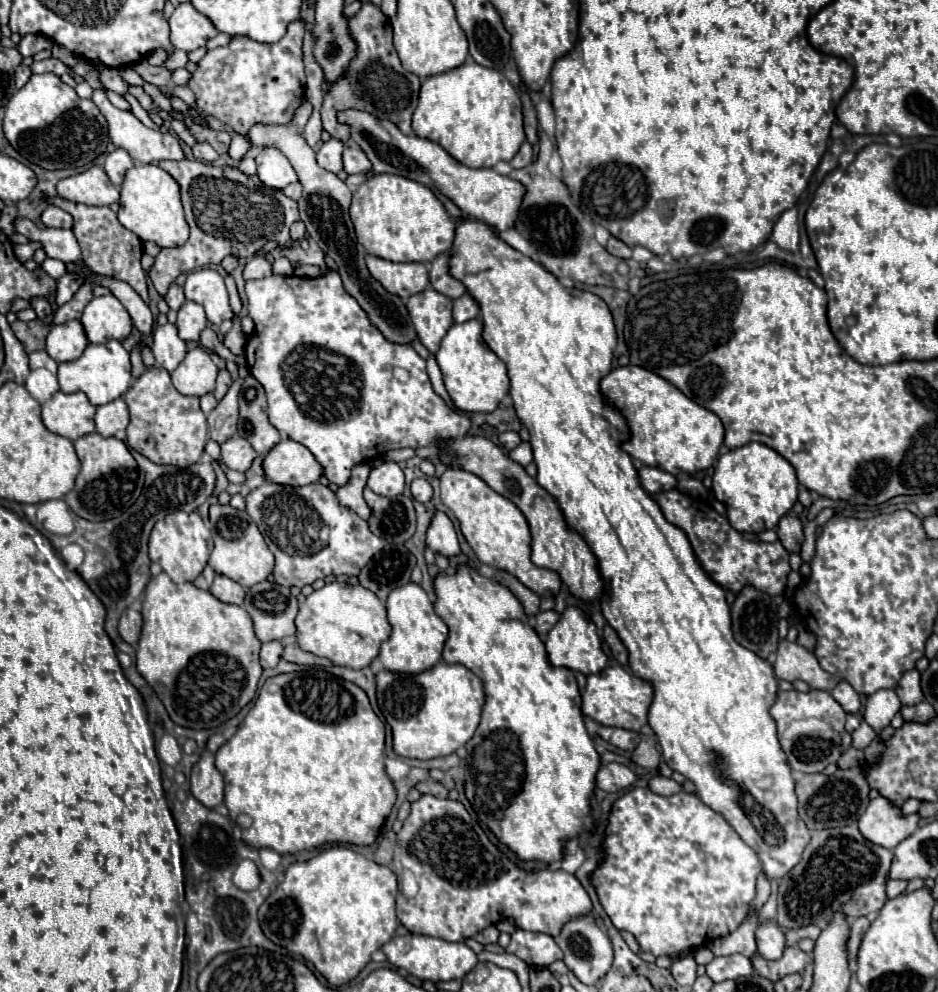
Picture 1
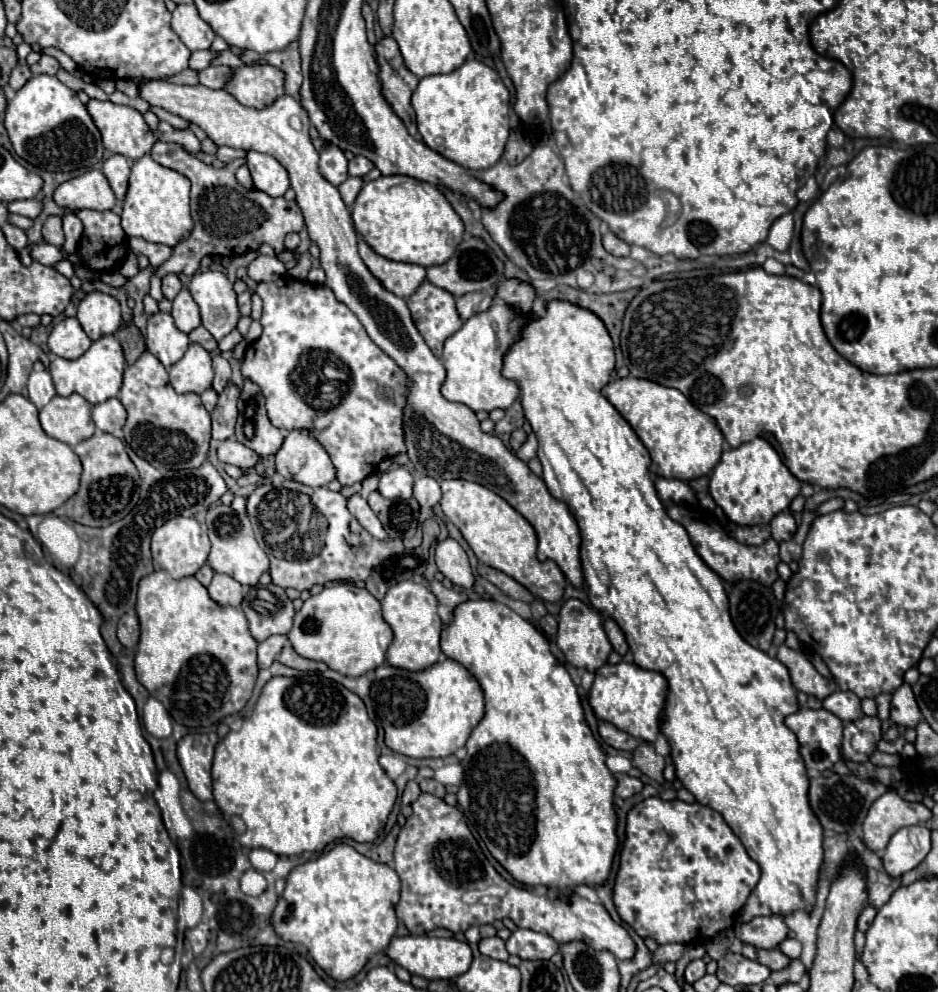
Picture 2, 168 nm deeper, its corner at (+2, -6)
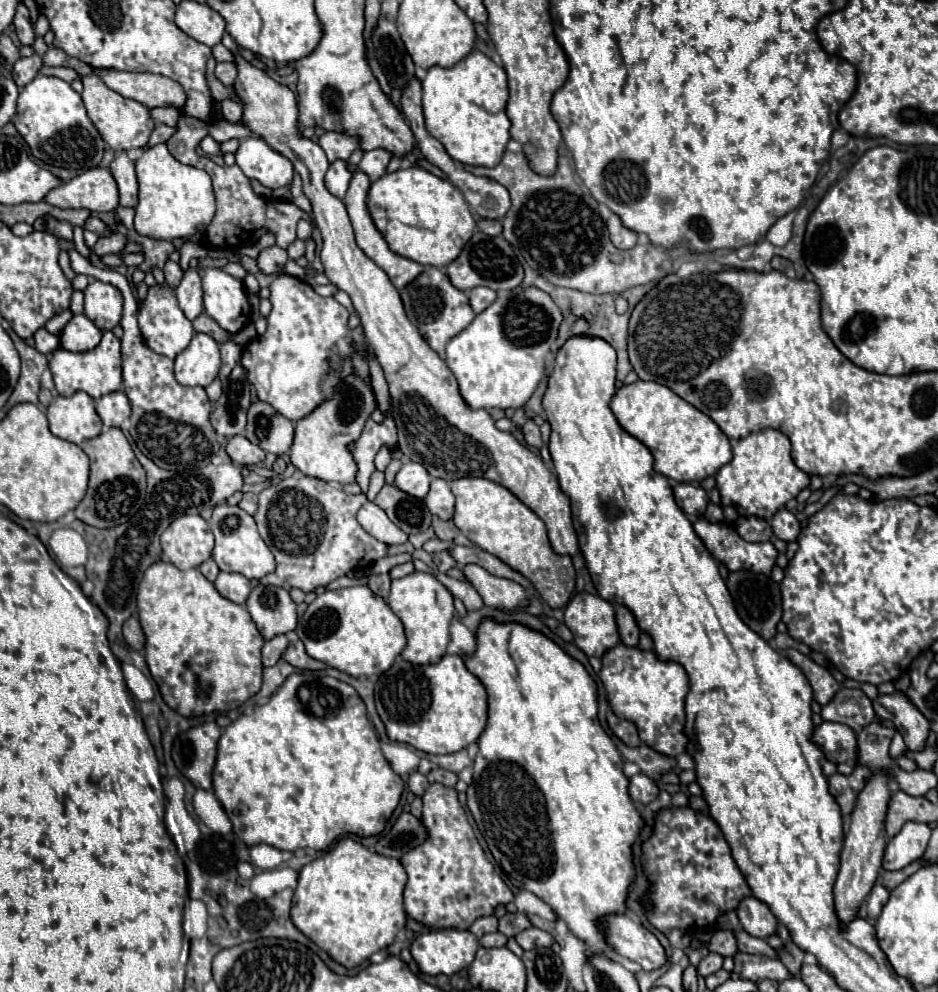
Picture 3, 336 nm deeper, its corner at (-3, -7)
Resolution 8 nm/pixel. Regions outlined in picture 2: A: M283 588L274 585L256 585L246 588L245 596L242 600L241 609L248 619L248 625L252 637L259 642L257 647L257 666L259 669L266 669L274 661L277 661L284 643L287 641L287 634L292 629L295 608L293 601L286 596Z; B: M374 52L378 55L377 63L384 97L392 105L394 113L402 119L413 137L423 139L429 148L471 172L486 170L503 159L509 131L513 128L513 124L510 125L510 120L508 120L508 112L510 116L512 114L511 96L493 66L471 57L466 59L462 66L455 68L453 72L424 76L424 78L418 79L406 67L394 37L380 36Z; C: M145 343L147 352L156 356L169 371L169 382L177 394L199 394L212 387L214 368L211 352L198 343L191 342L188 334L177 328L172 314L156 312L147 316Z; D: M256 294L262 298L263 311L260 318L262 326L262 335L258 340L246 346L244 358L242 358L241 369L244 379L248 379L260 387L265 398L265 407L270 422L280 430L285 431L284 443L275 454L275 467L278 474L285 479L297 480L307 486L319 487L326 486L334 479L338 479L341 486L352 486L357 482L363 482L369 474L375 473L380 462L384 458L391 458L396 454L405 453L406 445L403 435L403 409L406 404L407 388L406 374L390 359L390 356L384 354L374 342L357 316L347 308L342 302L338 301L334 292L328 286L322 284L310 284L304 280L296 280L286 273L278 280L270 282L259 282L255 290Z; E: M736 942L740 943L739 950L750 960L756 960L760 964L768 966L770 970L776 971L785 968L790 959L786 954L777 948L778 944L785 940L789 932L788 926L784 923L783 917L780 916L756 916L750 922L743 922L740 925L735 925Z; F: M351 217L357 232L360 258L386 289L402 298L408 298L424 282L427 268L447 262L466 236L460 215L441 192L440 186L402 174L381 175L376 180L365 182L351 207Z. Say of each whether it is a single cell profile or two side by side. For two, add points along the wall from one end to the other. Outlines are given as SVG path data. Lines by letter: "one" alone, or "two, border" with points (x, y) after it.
A: two, border (286, 635), (269, 635), (259, 643)
B: two, border (419, 79), (411, 93), (410, 103), (415, 114), (416, 128), (420, 137)
C: two, border (191, 342), (185, 352), (167, 369)
D: two, border (286, 432), (290, 429), (306, 428), (325, 449), (335, 467), (336, 478)
E: two, border (741, 944), (745, 942), (755, 947), (776, 948)
F: two, border (357, 235), (374, 250), (389, 259), (418, 263), (426, 269)

